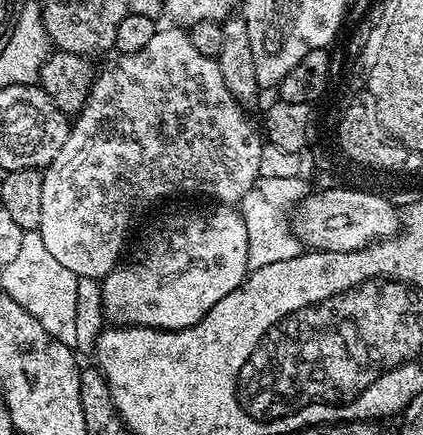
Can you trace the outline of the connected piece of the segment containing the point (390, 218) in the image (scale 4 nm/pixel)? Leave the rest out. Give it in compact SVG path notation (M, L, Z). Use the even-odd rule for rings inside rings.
M348 187L317 190L295 205L290 215L292 232L305 248L330 253L350 253L388 239L400 230L402 219L391 201L380 194Z

